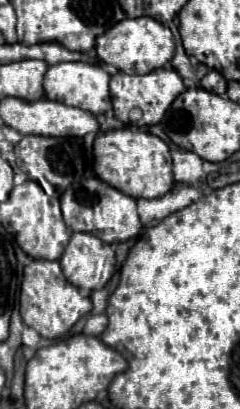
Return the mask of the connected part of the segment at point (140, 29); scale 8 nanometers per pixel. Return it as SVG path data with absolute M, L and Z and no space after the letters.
M152 17L122 19L96 39L96 53L102 63L114 65L128 75L144 75L164 67L174 57L174 37L166 25L154 21Z

